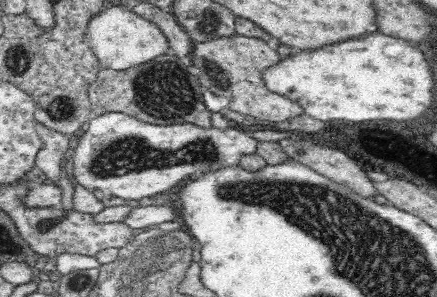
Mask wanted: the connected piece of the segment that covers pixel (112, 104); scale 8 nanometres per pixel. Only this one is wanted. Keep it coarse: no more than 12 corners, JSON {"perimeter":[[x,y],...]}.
{"perimeter":[[190,59],[102,69],[92,110],[210,129]]}

